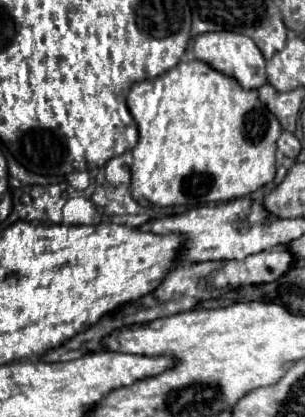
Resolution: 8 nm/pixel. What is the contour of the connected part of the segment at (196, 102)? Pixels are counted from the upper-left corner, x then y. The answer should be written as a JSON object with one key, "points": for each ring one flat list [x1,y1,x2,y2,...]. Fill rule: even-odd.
{"points":[[193,59,181,61,155,79,131,87,126,104,139,129,139,143,133,149,130,191,141,206,205,205,231,201,255,193,275,179,275,151,281,125,259,101,257,91,243,89,233,77]]}

